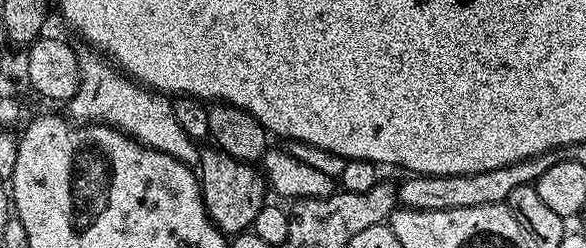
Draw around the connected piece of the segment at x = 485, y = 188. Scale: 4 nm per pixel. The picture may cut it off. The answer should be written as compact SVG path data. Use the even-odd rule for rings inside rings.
M555 154L535 155L529 159L518 161L509 167L502 169L490 169L486 173L474 173L473 175L414 175L409 174L408 179L404 179L398 183L396 187L396 197L401 208L410 211L441 211L442 209L466 209L474 205L490 205L491 203L505 202L510 193L510 189L518 189L518 185L526 185L527 183L535 184L538 177L542 177L542 173L546 173L546 169L550 169L550 165L554 165L557 161Z

